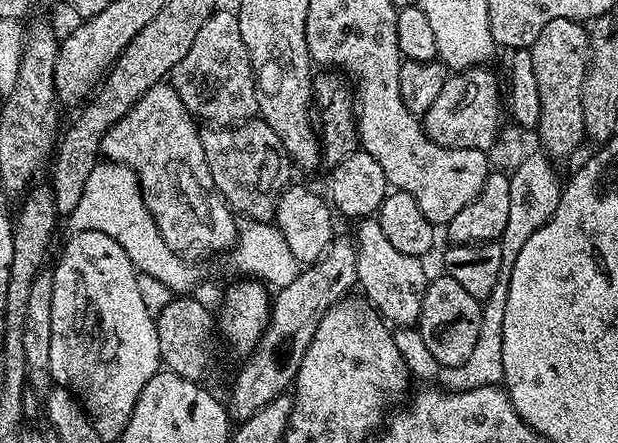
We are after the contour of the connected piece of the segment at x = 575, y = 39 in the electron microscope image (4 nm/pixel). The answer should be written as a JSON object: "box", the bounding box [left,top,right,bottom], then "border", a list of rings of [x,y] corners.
{"box":[531,19,591,162],"border":[[[553,19],[541,30],[541,35],[531,45],[534,74],[540,92],[540,119],[537,126],[542,152],[552,162],[567,161],[582,145],[583,84],[587,66],[591,64],[591,38],[588,30],[578,21]]]}

